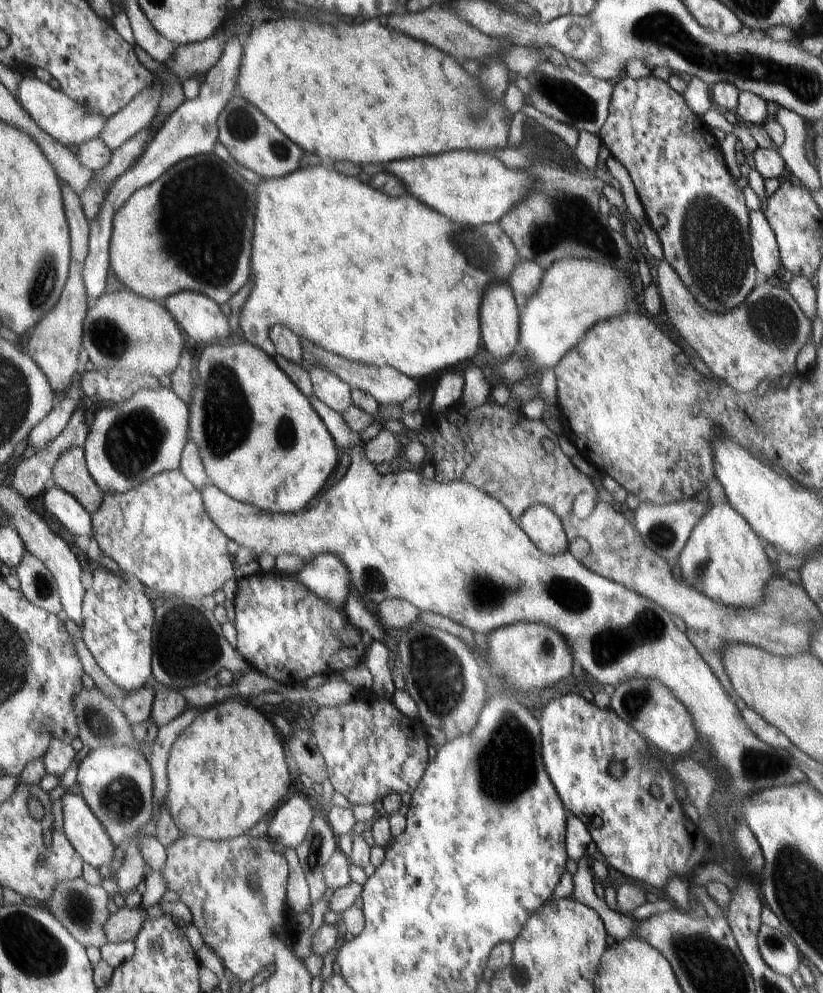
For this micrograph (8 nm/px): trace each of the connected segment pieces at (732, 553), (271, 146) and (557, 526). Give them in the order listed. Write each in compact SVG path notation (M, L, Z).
M711 504L707 512L698 520L696 527L692 530L684 549L673 563L677 574L688 587L696 588L701 594L708 596L716 603L728 607L755 607L764 599L767 591L767 583L777 573L771 568L771 562L765 554L765 550L747 521L730 504Z
M235 89L217 119L219 141L234 160L263 178L284 177L295 172L305 154L298 144L288 140L258 108L249 104Z
M533 505L522 514L518 524L535 548L543 554L556 557L569 551L570 542L567 540L562 522L551 508Z

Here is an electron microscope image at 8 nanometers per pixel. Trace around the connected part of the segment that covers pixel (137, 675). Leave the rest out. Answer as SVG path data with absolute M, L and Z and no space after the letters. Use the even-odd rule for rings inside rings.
M93 568L92 573L94 582L83 597L77 635L111 682L126 693L136 691L153 682L151 631L154 610L143 592L134 592L123 579L108 570Z

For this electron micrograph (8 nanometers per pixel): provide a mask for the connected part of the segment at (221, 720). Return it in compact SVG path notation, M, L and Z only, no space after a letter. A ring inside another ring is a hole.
M228 701L213 705L212 708L202 710L201 713L197 714L192 724L178 736L175 744L172 744L167 761L168 791L166 802L170 816L174 823L176 823L176 827L178 827L181 834L193 835L194 837L201 837L202 839L212 841L229 840L247 835L252 827L265 819L266 814L268 814L270 810L274 810L274 808L284 800L284 796L288 794L290 776L285 762L282 738L276 731L275 726L268 722L268 719L260 711L252 708L252 706L243 706L241 702Z

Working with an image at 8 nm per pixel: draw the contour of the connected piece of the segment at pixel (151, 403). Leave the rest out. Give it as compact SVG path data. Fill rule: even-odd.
M139 389L128 400L110 404L107 408L97 407L94 422L89 427L89 434L83 445L86 469L96 485L107 496L111 493L123 494L138 484L149 480L156 474L179 469L181 453L190 440L188 422L190 419L188 406L172 389Z

